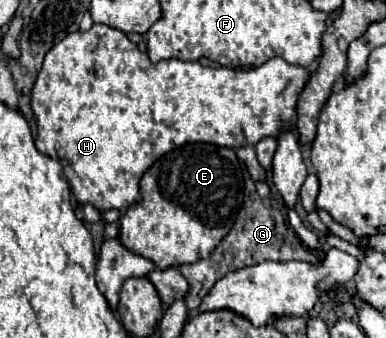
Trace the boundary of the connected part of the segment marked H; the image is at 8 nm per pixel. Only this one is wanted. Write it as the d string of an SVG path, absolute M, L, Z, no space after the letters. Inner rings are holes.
M93 24L91 30L87 32L73 32L69 36L65 36L59 44L55 44L55 48L51 48L51 52L47 52L43 68L37 76L37 82L33 86L33 112L35 112L35 120L37 120L37 150L53 160L57 160L59 164L63 164L65 176L73 196L77 198L79 204L93 204L99 212L107 212L111 208L117 210L125 210L131 204L141 200L139 194L139 180L141 176L147 172L147 168L161 158L163 154L167 154L173 148L179 148L183 144L189 142L207 142L207 144L215 144L215 146L225 146L225 148L239 148L239 146L255 146L261 138L265 136L275 136L275 132L279 132L279 124L291 124L291 128L295 126L295 102L297 96L301 92L301 88L305 86L309 78L309 72L301 66L291 66L287 64L283 58L271 58L269 62L265 62L259 68L251 68L251 70L231 70L231 68L213 68L213 66L203 66L199 62L183 62L177 58L171 60L161 60L159 64L153 64L147 56L147 52L139 52L139 48L127 40L127 36L123 36L121 30L115 30L111 26L103 26L103 24Z

